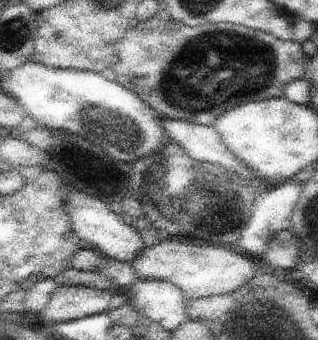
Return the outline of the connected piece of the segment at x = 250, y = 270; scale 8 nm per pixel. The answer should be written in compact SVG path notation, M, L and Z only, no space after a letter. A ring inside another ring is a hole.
M163 239L157 245L143 249L143 253L131 263L131 267L141 279L159 279L171 283L181 291L185 299L229 295L239 287L245 287L245 283L259 271L259 265L249 255L221 245L187 243L179 239Z

